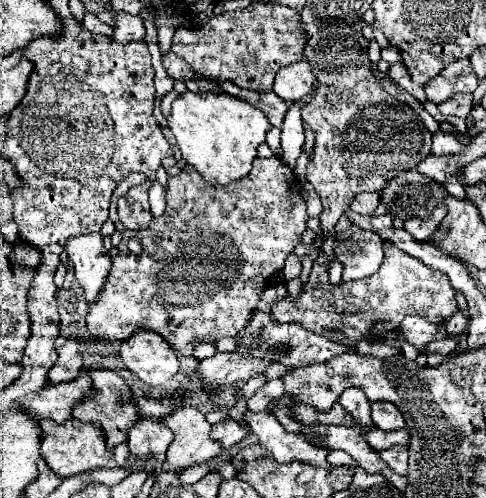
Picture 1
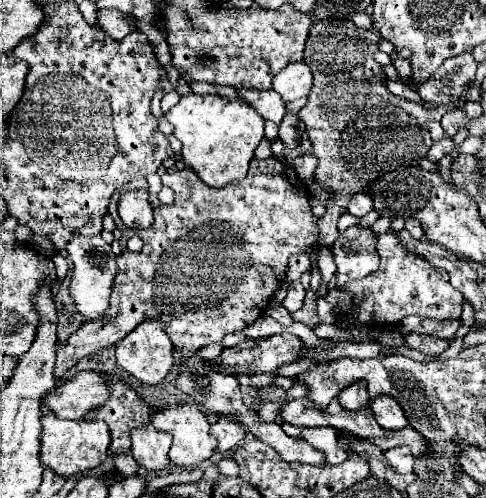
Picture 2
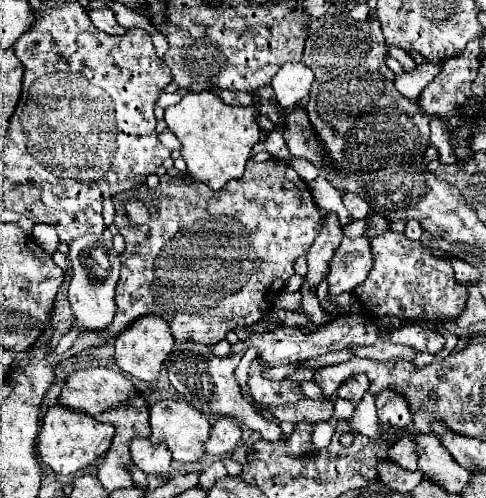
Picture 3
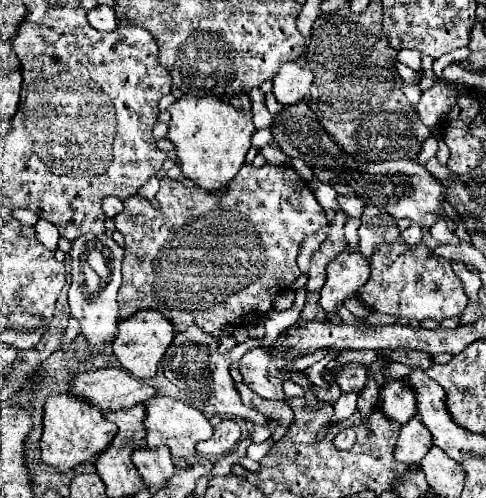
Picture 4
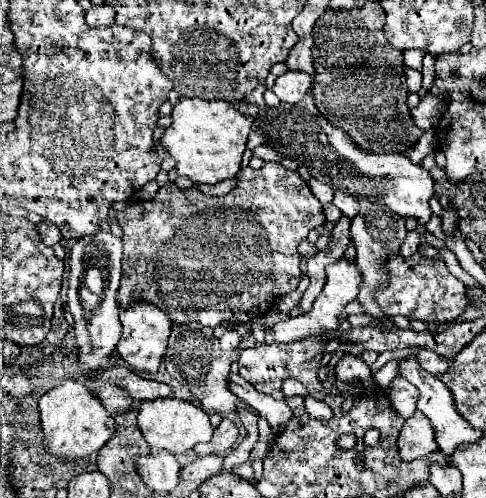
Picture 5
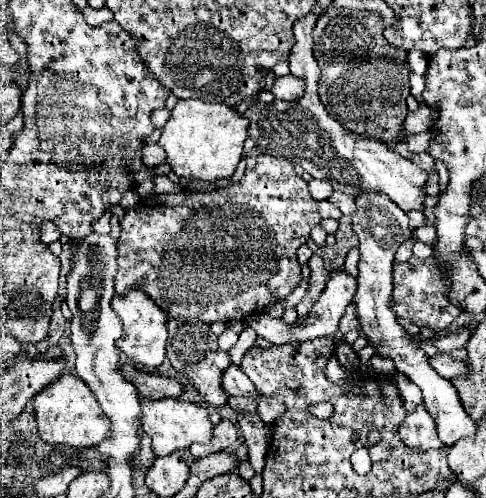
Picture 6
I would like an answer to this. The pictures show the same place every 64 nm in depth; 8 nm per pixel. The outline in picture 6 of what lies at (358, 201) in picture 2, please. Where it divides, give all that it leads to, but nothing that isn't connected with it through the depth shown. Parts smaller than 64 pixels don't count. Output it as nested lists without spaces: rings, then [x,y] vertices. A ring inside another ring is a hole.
[[[332,192],[332,196],[328,198],[336,208],[342,210],[342,214],[346,216],[352,216],[356,212],[356,204],[354,204],[354,198],[348,196],[348,194],[342,194],[342,192]]]

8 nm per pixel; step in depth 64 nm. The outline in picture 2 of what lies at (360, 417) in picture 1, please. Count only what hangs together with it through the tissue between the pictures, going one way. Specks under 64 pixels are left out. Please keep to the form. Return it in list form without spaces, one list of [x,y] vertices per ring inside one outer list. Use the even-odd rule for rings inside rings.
[[[362,380],[350,384],[348,388],[344,388],[344,392],[340,392],[338,396],[340,404],[348,410],[360,410],[366,402],[368,402],[368,392],[366,392],[366,384]]]

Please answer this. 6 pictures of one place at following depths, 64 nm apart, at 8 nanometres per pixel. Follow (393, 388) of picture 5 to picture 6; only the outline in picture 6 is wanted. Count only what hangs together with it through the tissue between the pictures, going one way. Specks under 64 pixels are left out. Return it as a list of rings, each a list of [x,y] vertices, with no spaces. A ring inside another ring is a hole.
[[[396,374],[394,376],[394,382],[398,384],[400,388],[400,396],[404,400],[404,408],[408,412],[412,412],[420,402],[422,402],[422,394],[420,394],[420,388],[416,388],[416,384],[412,384],[412,380],[408,380],[408,376],[404,374]]]

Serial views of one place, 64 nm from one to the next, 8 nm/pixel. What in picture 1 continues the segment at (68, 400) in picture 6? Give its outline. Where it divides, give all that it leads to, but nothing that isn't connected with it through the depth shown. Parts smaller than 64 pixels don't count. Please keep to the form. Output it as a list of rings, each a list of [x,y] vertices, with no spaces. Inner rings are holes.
[[[40,420],[40,426],[42,426],[42,448],[40,448],[42,458],[60,478],[104,468],[110,462],[110,452],[106,448],[106,436],[98,424],[84,424],[84,422],[56,424],[52,420]]]

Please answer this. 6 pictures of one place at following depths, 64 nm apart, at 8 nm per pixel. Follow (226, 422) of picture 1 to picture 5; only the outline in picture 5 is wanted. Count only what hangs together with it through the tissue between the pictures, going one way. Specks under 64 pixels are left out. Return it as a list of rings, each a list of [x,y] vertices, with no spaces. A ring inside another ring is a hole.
[[[224,418],[224,420],[218,424],[218,428],[214,430],[214,438],[212,438],[208,444],[196,444],[194,452],[196,452],[198,456],[224,454],[226,450],[230,450],[230,448],[236,444],[238,434],[240,434],[240,432],[238,432],[236,424],[234,424],[232,420],[228,420],[228,418]]]

